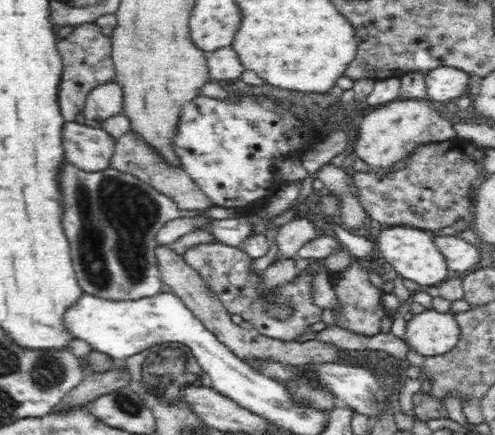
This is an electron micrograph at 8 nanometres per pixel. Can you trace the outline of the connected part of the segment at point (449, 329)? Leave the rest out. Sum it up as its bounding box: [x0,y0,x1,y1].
[406,308,460,357]

